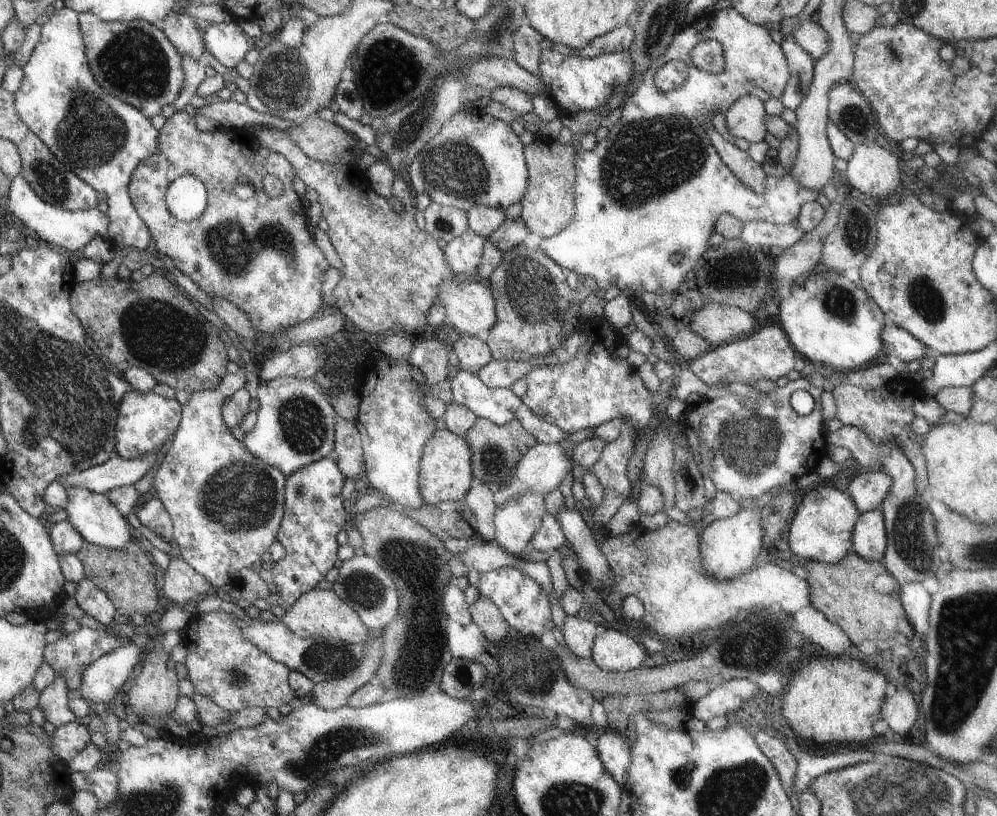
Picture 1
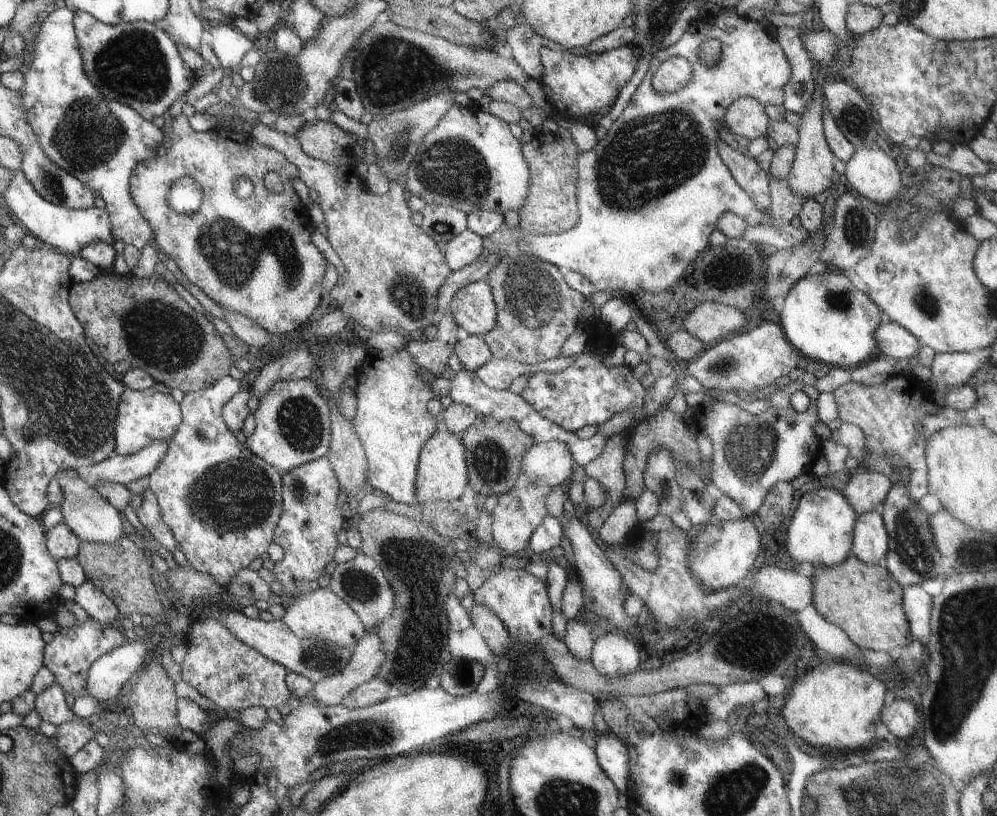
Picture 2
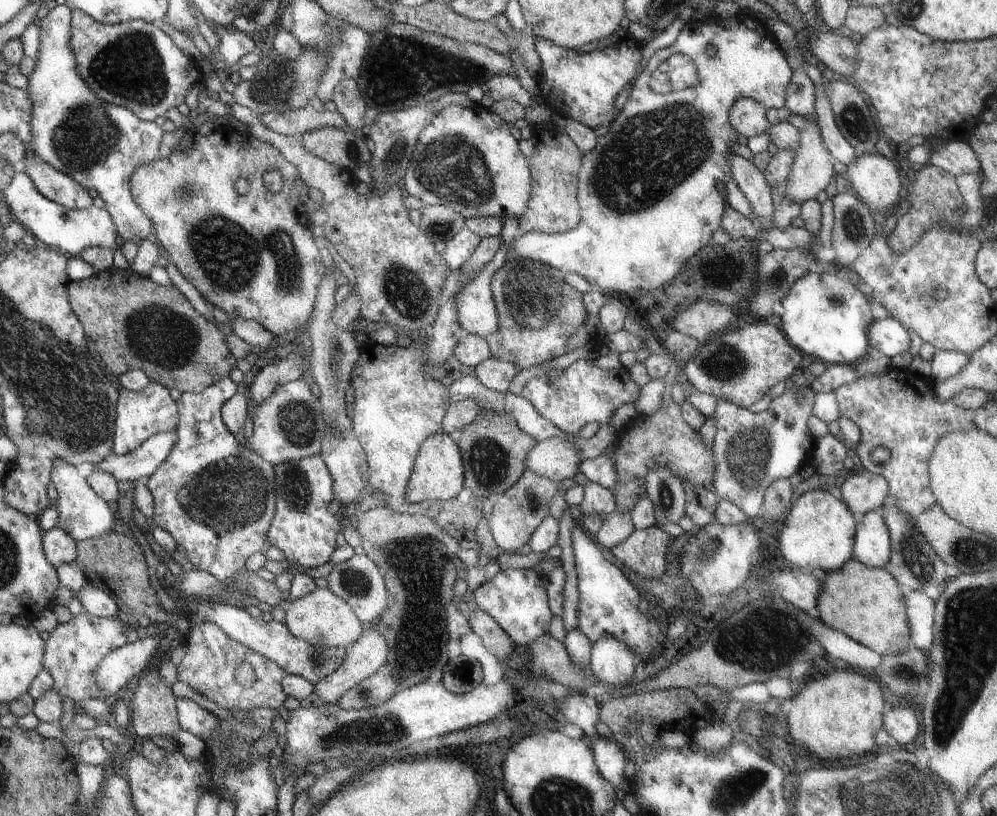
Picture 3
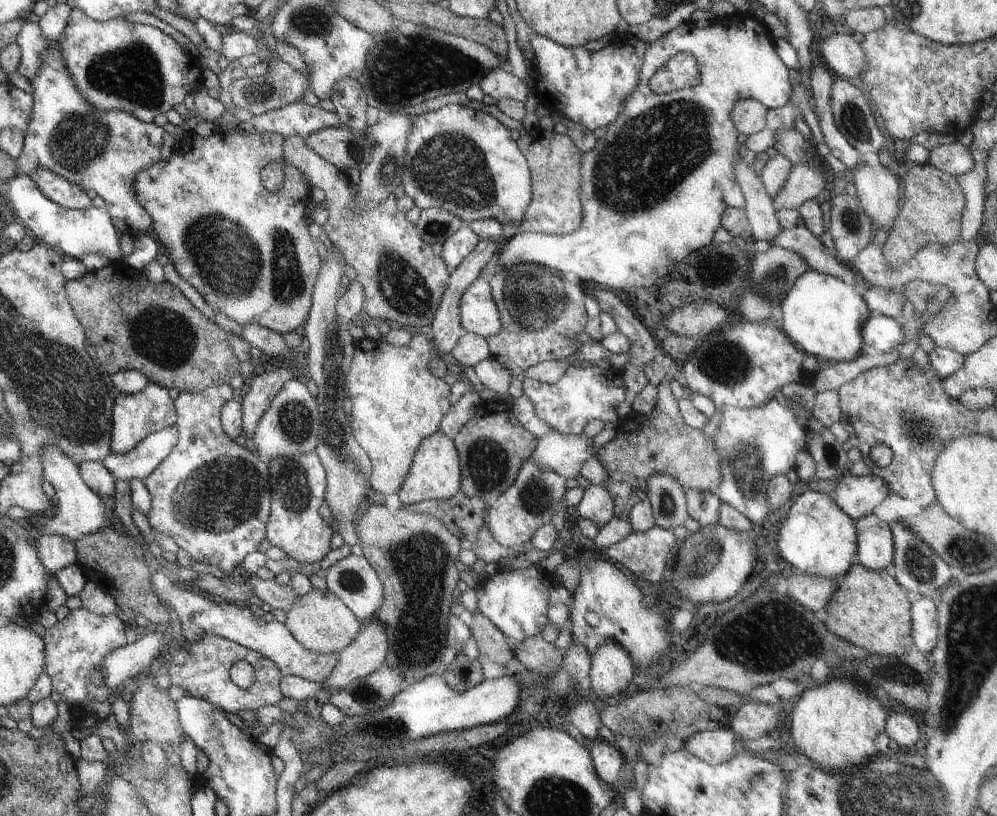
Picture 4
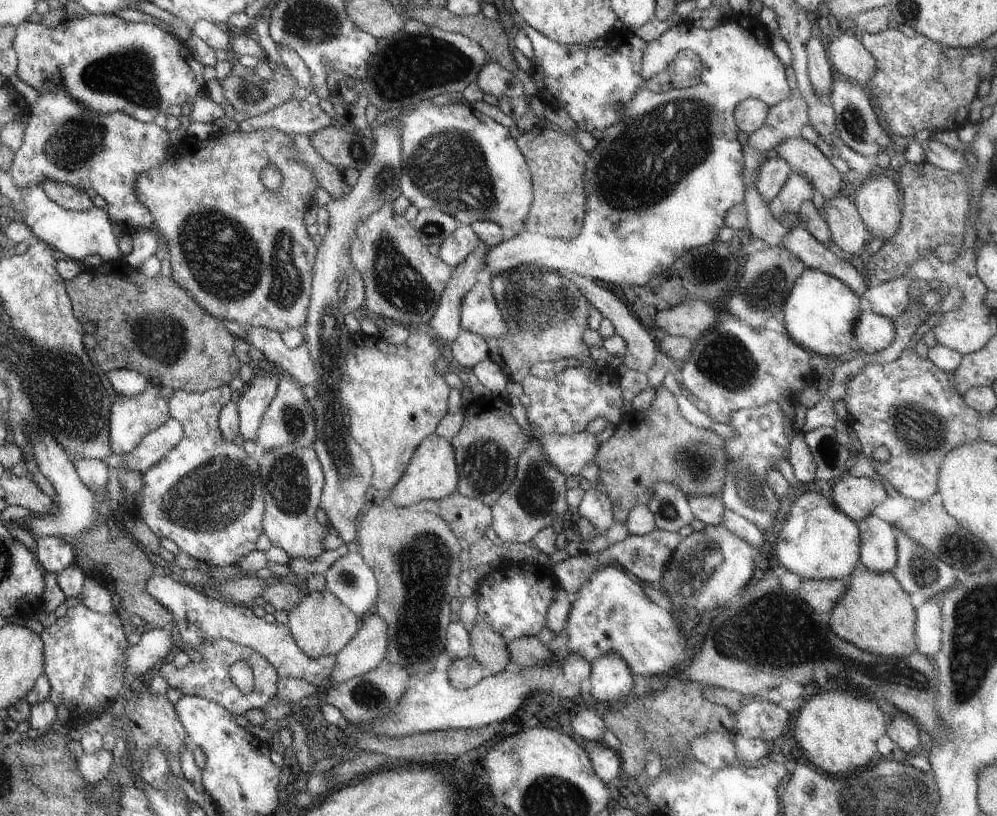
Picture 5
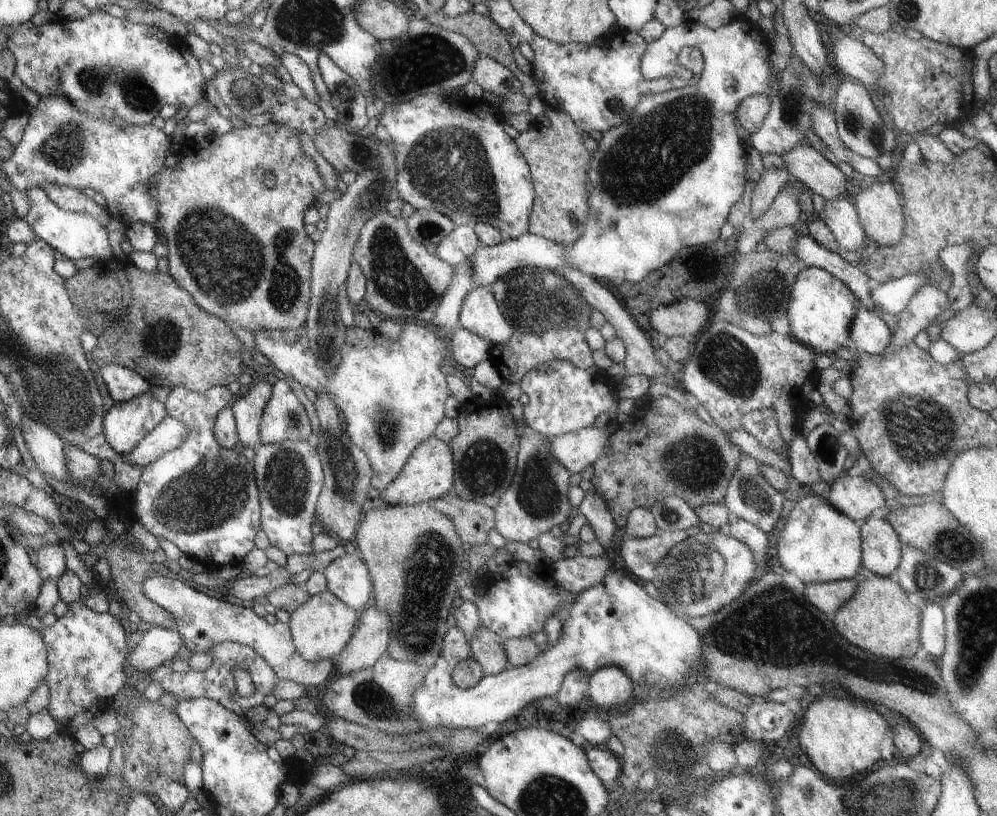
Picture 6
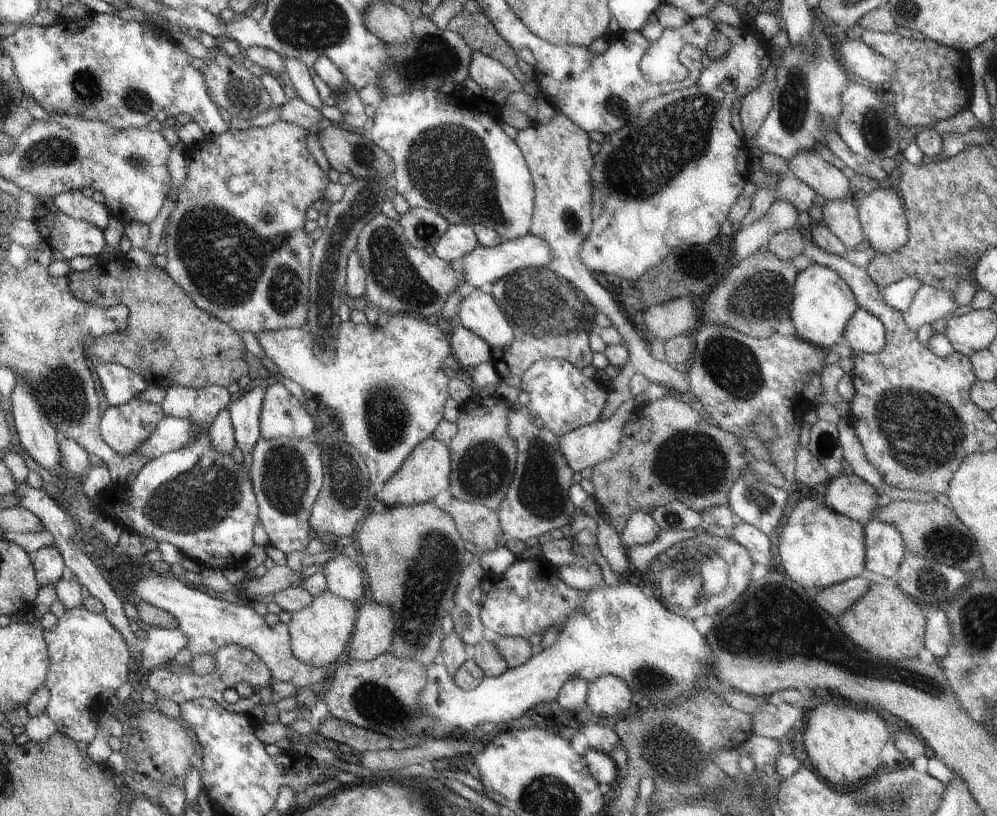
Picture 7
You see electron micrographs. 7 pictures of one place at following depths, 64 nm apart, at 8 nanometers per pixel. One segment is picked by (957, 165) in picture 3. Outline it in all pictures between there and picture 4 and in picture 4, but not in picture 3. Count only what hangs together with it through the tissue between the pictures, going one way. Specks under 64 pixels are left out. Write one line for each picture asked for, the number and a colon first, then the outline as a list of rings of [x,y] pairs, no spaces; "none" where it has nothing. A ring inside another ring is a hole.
4: [[[959,142],[955,144],[943,144],[937,148],[929,148],[929,158],[927,164],[957,178],[973,168],[973,156],[967,146],[961,146]]]

